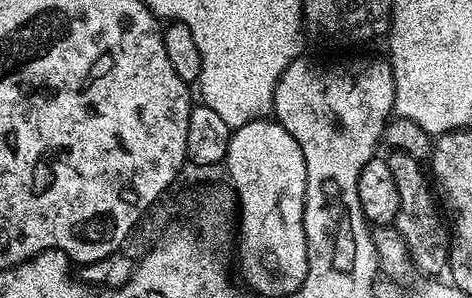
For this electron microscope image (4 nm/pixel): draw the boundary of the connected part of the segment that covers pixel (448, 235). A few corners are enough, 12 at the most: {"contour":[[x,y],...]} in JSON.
{"contour":[[391,151],[393,227],[423,277],[450,263],[452,232],[423,161]]}

